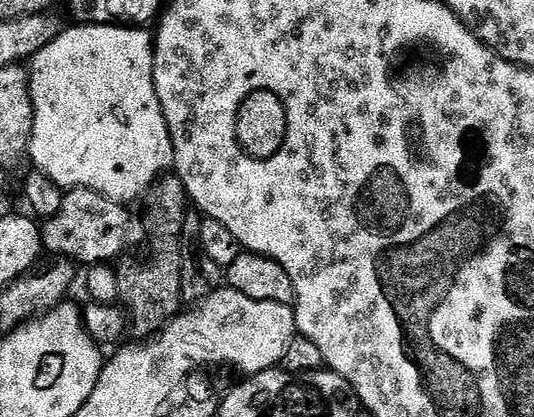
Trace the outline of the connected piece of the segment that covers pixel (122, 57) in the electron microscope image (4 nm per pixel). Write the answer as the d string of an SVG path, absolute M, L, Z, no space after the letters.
M118 23L109 25L79 25L74 29L63 28L56 40L48 43L40 52L34 54L31 68L28 73L30 82L30 94L34 104L34 122L30 132L30 148L28 150L29 160L34 160L33 168L52 179L63 191L71 189L91 189L100 195L104 195L109 201L119 203L131 203L137 199L145 198L150 191L150 186L174 167L174 148L168 131L168 123L164 119L164 111L160 107L160 99L156 95L154 86L154 43L151 34L146 34L142 29L130 29L134 27L123 27Z

